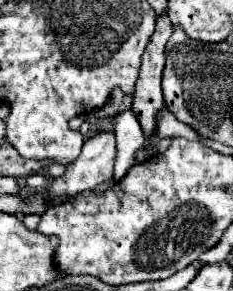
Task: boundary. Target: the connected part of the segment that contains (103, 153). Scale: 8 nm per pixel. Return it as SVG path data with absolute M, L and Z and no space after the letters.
M102 131L82 145L80 157L66 167L66 173L46 185L46 195L70 197L88 189L96 189L114 175L114 155L116 143L112 131Z

